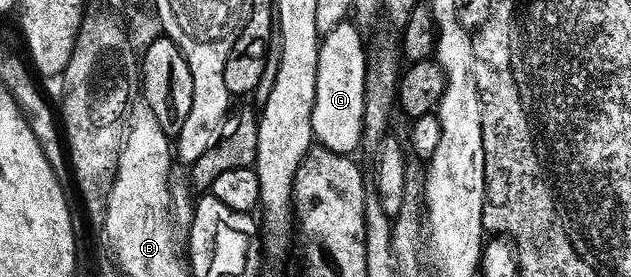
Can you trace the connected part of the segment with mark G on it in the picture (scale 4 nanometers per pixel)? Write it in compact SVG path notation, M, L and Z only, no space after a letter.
M344 22L322 37L317 70L317 102L313 110L313 130L322 147L342 156L355 154L363 144L365 118L365 90L369 48L363 45L359 28Z

